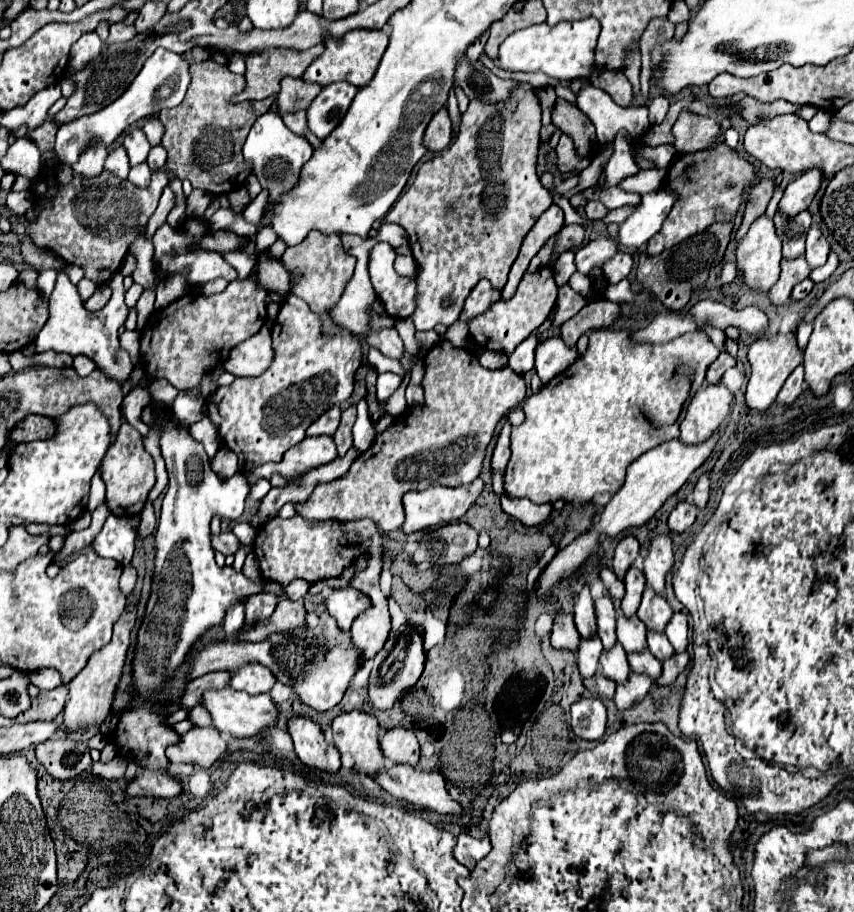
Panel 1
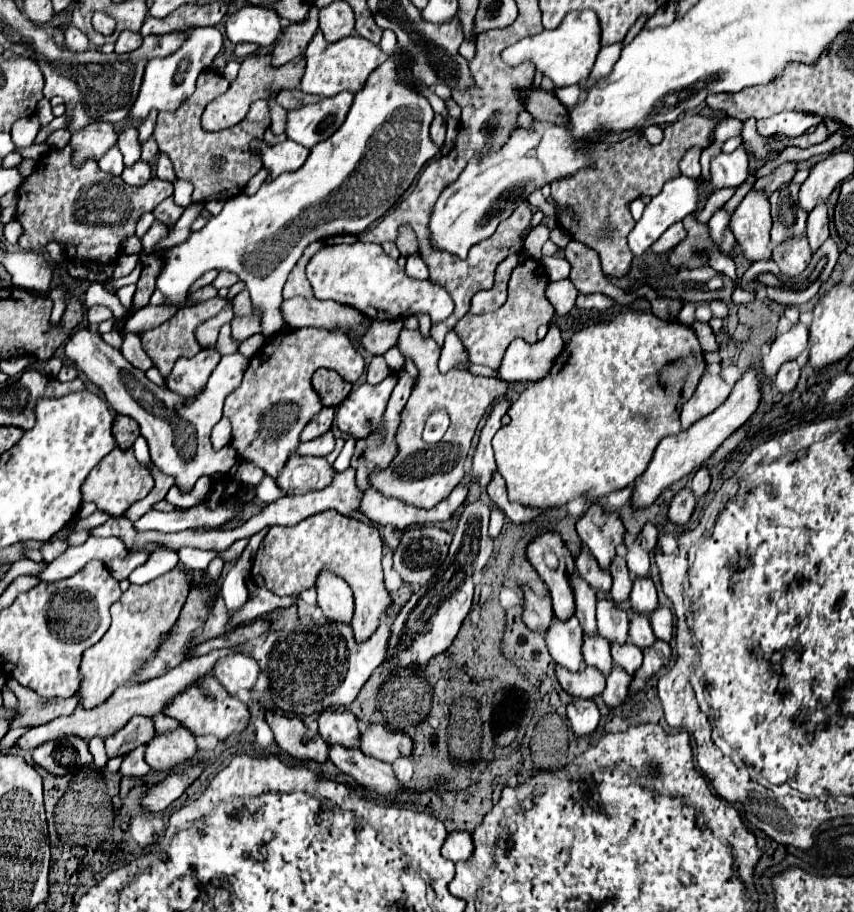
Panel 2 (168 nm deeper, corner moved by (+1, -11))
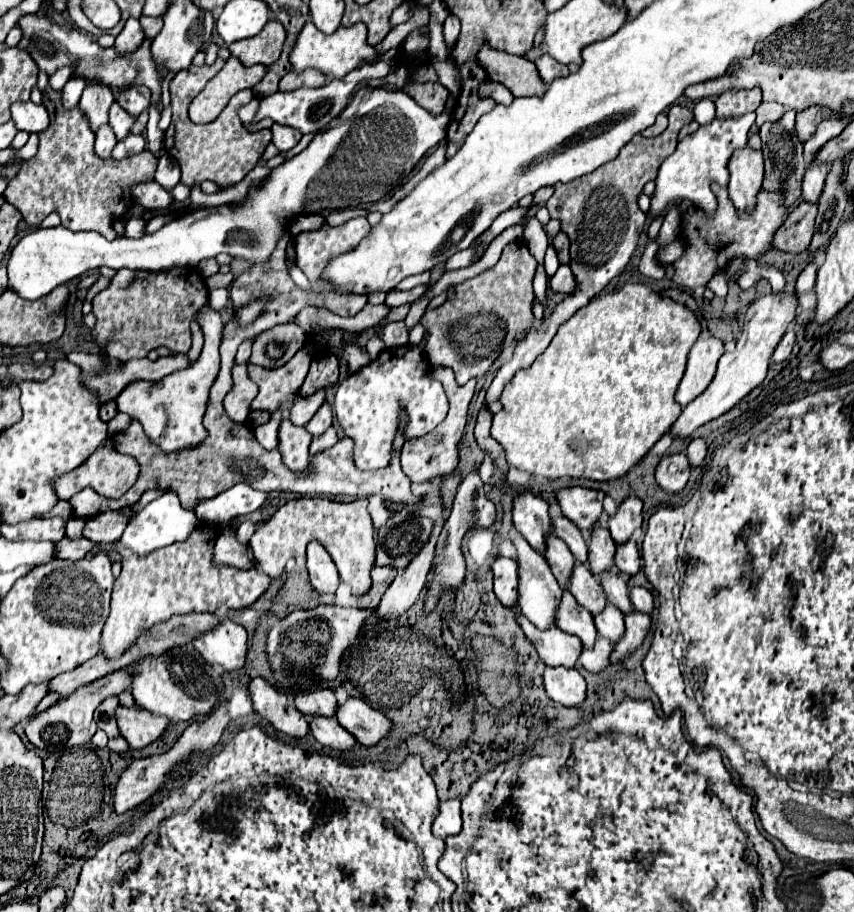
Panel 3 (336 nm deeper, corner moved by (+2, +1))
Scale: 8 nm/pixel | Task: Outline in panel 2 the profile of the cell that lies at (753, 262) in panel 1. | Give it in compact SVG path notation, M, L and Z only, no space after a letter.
M749 191L747 197L741 201L737 211L729 223L741 253L749 263L769 261L769 231L771 231L771 213L769 213L769 199L761 193Z

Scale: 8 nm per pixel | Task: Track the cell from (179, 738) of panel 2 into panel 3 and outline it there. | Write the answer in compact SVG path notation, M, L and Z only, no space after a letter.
M118 707L114 717L118 723L120 735L126 739L130 749L142 749L150 745L168 727L168 719L160 715L152 715L150 711L144 711L144 709Z

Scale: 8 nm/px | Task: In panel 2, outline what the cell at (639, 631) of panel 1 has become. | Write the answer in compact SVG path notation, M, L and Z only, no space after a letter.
M599 599L597 629L599 629L601 637L623 645L629 641L629 613L625 609L613 605L609 599Z

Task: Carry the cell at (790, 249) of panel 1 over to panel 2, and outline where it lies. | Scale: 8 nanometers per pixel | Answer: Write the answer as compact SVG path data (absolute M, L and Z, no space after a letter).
M785 183L781 191L775 191L771 201L771 215L773 215L773 229L771 229L771 243L779 245L793 237L805 237L807 213L797 207L797 191L799 185Z

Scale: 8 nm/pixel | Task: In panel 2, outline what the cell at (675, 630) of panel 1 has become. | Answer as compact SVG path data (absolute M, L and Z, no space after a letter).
M659 607L653 615L651 615L651 627L657 639L671 643L675 637L675 621L673 621L673 613L667 607Z

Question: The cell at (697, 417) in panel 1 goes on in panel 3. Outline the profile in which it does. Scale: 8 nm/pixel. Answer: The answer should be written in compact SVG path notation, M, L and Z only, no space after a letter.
M716 337L698 339L694 343L692 351L688 353L686 373L676 391L676 401L682 407L686 407L690 401L694 401L700 393L706 391L708 383L712 381L712 375L716 373L716 363L722 353L724 353L724 343Z

